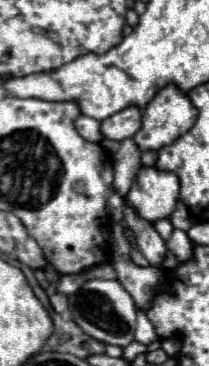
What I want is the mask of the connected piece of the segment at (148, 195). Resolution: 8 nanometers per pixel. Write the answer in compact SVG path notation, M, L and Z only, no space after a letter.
M141 168L133 188L125 196L127 204L151 224L169 218L177 206L177 198L179 178L173 172L161 172L157 168Z

